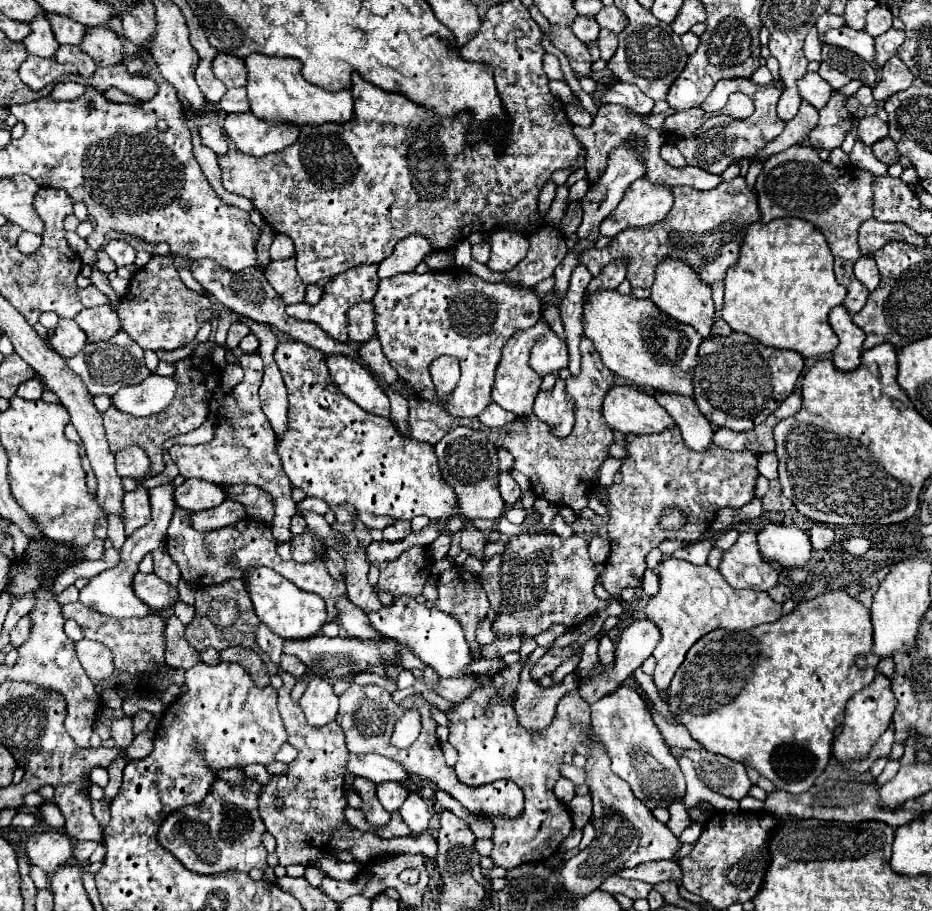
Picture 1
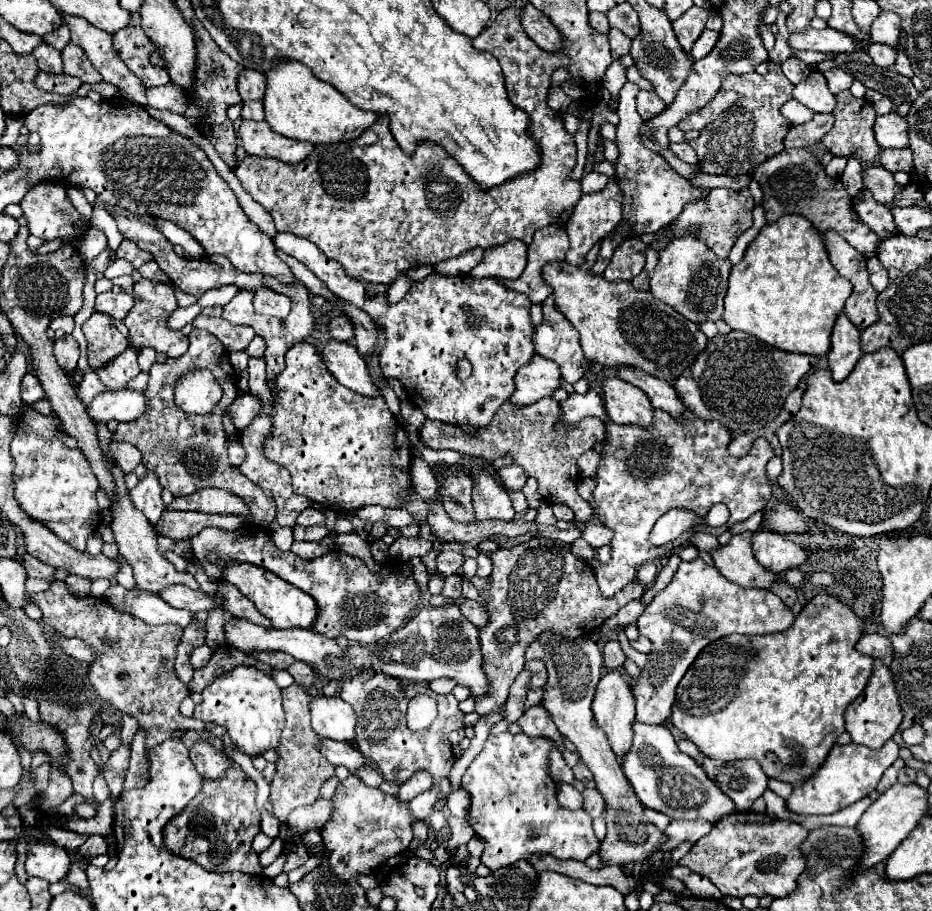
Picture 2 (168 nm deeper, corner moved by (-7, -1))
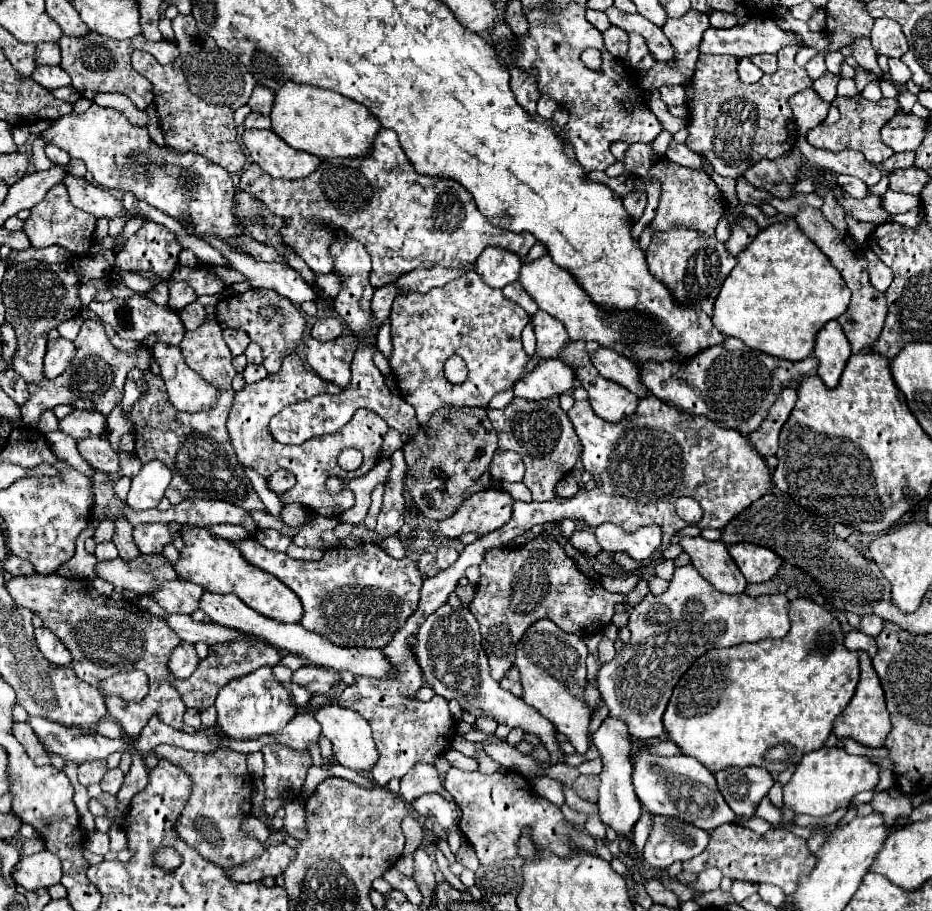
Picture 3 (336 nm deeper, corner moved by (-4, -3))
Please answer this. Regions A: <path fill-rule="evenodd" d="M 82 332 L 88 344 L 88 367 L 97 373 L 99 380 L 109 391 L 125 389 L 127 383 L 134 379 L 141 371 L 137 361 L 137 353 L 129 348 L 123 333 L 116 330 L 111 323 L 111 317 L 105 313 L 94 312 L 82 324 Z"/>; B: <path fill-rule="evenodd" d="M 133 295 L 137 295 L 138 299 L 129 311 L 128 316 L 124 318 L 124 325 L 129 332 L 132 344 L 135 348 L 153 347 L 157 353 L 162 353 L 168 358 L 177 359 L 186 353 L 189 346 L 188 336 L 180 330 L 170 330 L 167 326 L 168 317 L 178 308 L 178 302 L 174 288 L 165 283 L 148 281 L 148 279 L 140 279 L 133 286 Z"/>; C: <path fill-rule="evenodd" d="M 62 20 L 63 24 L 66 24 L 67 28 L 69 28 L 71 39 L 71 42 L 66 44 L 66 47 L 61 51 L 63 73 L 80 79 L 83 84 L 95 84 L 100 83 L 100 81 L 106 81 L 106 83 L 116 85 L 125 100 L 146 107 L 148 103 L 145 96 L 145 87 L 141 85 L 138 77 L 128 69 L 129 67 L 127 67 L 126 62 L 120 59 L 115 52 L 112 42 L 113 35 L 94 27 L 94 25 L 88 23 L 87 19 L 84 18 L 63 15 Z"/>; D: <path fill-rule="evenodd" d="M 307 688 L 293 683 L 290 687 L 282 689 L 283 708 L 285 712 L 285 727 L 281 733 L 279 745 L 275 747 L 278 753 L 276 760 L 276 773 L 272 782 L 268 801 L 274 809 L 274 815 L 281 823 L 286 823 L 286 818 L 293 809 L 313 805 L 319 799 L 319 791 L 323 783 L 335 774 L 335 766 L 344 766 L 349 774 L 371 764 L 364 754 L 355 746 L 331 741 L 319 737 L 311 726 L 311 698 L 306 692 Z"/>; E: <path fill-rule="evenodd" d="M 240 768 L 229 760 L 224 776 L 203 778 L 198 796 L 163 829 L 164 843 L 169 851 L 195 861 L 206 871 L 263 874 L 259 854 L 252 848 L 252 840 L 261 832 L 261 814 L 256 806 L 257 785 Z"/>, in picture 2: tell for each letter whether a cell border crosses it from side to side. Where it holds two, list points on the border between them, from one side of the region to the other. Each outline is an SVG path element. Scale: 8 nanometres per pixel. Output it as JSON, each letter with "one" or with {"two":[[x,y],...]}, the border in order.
{"A":{"two":[[128,348],[112,359],[96,372]]},"B":"one","C":{"two":[[71,42],[75,42],[85,52],[87,58],[103,80]]},"D":{"two":[[319,737],[316,742],[317,748],[334,766]]},"E":"one"}

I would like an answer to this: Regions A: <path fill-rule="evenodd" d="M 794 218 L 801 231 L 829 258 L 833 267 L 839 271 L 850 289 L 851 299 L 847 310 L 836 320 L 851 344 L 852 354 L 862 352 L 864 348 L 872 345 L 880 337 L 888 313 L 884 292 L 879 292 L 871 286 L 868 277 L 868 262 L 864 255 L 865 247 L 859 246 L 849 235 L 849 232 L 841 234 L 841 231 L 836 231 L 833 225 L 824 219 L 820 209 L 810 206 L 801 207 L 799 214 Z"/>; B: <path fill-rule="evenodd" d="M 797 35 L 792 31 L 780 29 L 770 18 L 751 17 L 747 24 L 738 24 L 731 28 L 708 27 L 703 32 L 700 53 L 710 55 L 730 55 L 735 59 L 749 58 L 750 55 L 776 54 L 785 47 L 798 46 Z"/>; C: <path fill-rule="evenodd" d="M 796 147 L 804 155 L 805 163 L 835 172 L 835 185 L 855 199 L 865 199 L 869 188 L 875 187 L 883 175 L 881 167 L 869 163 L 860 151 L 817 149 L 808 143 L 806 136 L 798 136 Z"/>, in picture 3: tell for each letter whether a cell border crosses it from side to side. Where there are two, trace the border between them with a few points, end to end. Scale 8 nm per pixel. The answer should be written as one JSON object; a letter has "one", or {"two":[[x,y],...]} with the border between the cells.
{"A":"one","B":"one","C":{"two":[[836,174],[852,175],[859,178],[869,187]]}}

